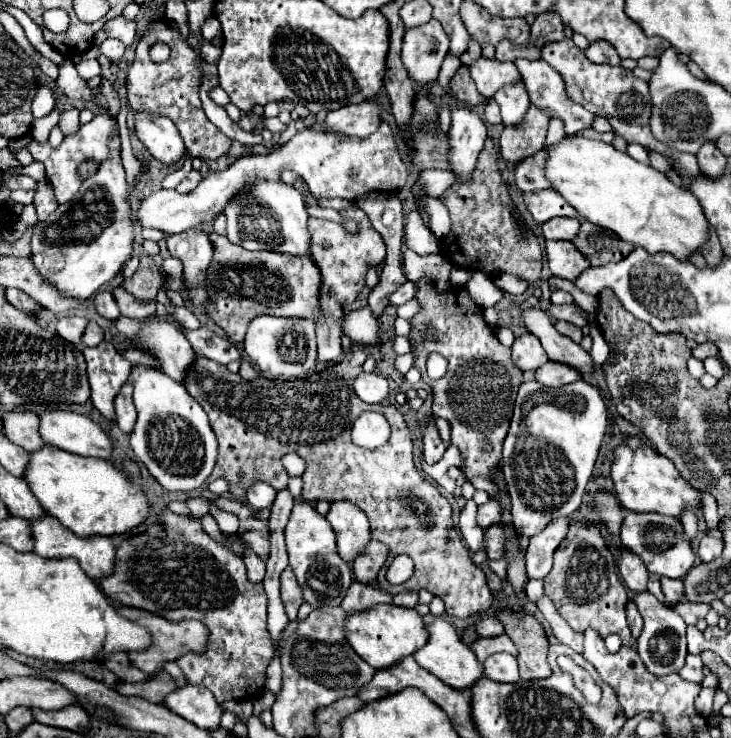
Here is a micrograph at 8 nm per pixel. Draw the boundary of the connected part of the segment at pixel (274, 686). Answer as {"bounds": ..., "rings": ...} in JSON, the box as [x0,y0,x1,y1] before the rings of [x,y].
{"bounds":[265,651,281,695],"rings":[[[275,651],[275,657],[273,657],[273,661],[271,661],[271,665],[267,667],[267,683],[265,683],[265,687],[273,693],[273,695],[277,695],[279,691],[281,691],[281,667],[279,667],[279,655],[277,655],[277,651]]]}

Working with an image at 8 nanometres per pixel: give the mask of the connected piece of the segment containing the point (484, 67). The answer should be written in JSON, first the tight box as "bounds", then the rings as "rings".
{"bounds":[469,57,519,97],"rings":[[[479,57],[469,65],[469,73],[481,95],[491,97],[499,87],[519,79],[519,71],[511,61],[499,61],[489,57]]]}

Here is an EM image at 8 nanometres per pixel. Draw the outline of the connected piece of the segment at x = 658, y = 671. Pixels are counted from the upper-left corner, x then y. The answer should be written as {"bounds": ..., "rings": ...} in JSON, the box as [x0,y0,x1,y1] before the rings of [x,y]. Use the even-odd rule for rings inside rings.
{"bounds":[633,589,687,675],"rings":[[[647,589],[633,593],[633,601],[635,601],[635,605],[637,605],[637,609],[639,609],[639,613],[641,613],[643,621],[645,621],[645,627],[643,627],[643,631],[641,631],[639,639],[637,639],[637,643],[639,643],[637,651],[639,651],[641,661],[645,663],[645,667],[653,675],[669,675],[669,673],[679,671],[679,667],[683,667],[683,657],[687,655],[687,641],[685,641],[685,627],[687,625],[685,625],[685,621],[671,607],[661,605]],[[661,637],[673,641],[673,655],[671,655],[673,659],[671,661],[661,659],[661,653],[657,651],[657,645],[659,645],[659,639]]]}

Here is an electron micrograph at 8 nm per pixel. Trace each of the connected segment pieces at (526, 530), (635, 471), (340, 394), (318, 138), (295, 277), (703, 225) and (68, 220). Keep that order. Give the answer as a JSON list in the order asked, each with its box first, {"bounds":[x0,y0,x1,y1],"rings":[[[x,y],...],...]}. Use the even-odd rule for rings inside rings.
[{"bounds":[503,379,607,537],"rings":[[[531,379],[521,383],[515,411],[511,419],[509,433],[503,443],[503,477],[507,481],[507,491],[511,495],[511,515],[513,525],[519,535],[531,537],[541,533],[551,519],[571,517],[583,499],[587,481],[591,479],[593,465],[597,461],[603,435],[607,429],[607,405],[599,395],[599,389],[591,383],[579,379],[563,387],[543,387],[539,381]]]},{"bounds":[611,435,701,519],"rings":[[[625,435],[623,441],[615,447],[611,479],[615,483],[615,491],[621,505],[629,511],[655,511],[679,519],[683,509],[697,509],[701,505],[699,491],[691,489],[691,485],[679,475],[675,465],[667,457],[655,453],[655,449],[651,449],[647,441],[639,435]]]},{"bounds":[183,349,493,619],"rings":[[[355,349],[343,361],[323,373],[313,373],[309,379],[279,383],[257,377],[251,393],[251,385],[245,379],[241,381],[225,365],[197,355],[185,373],[183,385],[205,409],[219,443],[217,463],[207,483],[223,477],[229,483],[229,493],[237,499],[245,499],[247,487],[257,481],[281,489],[287,485],[287,471],[281,457],[297,453],[307,463],[303,475],[305,501],[347,499],[355,503],[369,517],[371,539],[385,543],[393,557],[407,553],[413,559],[415,577],[403,585],[391,585],[385,579],[385,571],[393,561],[387,559],[379,571],[379,585],[385,591],[395,595],[403,589],[417,591],[425,587],[445,601],[447,613],[453,617],[463,619],[485,613],[493,603],[485,571],[473,565],[469,551],[463,547],[447,499],[415,467],[415,443],[403,413],[395,405],[367,405],[353,391],[353,381],[361,373],[365,357],[363,351]],[[365,411],[385,413],[391,425],[391,437],[379,449],[361,449],[351,441],[351,425]],[[241,473],[245,475],[243,483],[239,483]]]},{"bounds":[137,123,407,235],"rings":[[[381,123],[381,127],[373,135],[363,137],[363,139],[359,139],[359,137],[335,137],[331,133],[315,133],[311,129],[305,129],[305,131],[299,131],[291,141],[287,141],[285,145],[281,145],[279,149],[275,149],[271,153],[243,155],[243,157],[237,157],[227,169],[211,171],[207,177],[201,179],[201,183],[191,193],[179,193],[175,189],[171,189],[171,191],[161,189],[161,191],[145,197],[137,209],[137,219],[141,221],[143,227],[155,227],[155,229],[165,231],[169,235],[181,233],[181,231],[187,231],[187,229],[193,229],[193,227],[199,227],[203,223],[213,221],[213,217],[217,217],[225,211],[225,207],[231,203],[231,199],[235,199],[241,191],[251,189],[257,181],[263,181],[263,179],[265,181],[279,181],[283,171],[295,171],[297,175],[301,175],[307,181],[307,185],[311,187],[311,193],[315,197],[343,197],[349,201],[359,199],[367,191],[399,191],[407,183],[407,167],[399,155],[395,135],[387,123]]]},{"bounds":[207,233,321,343],"rings":[[[211,233],[209,241],[213,243],[215,251],[211,263],[211,279],[207,279],[207,289],[215,299],[211,319],[235,343],[243,341],[247,325],[259,315],[297,317],[317,323],[321,317],[321,271],[313,259],[293,257],[287,253],[247,251],[229,243],[227,237],[217,233]]]},{"bounds":[545,135,709,261],"rings":[[[567,135],[561,139],[561,143],[545,147],[545,153],[545,177],[551,181],[551,187],[579,213],[579,217],[613,231],[615,235],[623,237],[623,241],[641,245],[651,253],[667,251],[683,261],[707,241],[709,225],[695,195],[681,187],[675,187],[665,173],[659,173],[657,169],[631,159],[627,153],[617,151],[611,143]]]},{"bounds":[31,139,133,299],"rings":[[[119,139],[111,143],[115,155],[103,163],[99,171],[85,179],[69,203],[59,205],[47,221],[41,221],[31,239],[31,255],[37,271],[51,281],[61,293],[89,299],[107,281],[111,281],[133,255],[133,211],[129,205],[129,189],[119,157]]]}]

